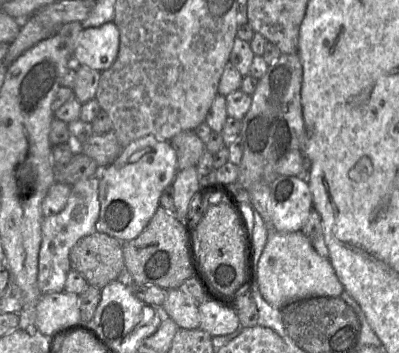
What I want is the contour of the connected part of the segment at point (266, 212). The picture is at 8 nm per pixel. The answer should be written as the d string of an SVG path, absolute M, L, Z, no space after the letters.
M254 183L246 189L250 196L253 208L262 216L267 228L267 242L257 264L257 284L264 300L273 307L283 308L294 301L312 297L340 297L344 291L329 259L321 257L310 240L301 232L279 232L275 229L271 218L270 185Z

